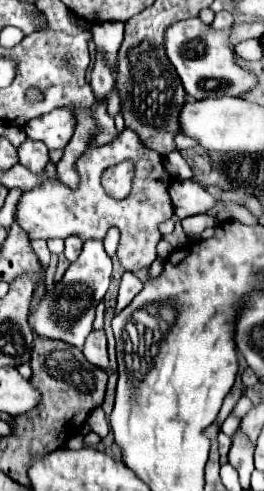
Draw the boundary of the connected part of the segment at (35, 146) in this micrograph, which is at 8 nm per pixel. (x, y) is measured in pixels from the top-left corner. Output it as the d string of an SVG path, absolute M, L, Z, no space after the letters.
M26 139L26 141L20 145L20 149L18 149L20 163L26 165L30 171L40 173L40 171L42 171L42 155L46 155L46 149L48 149L48 147L46 147L44 143Z

